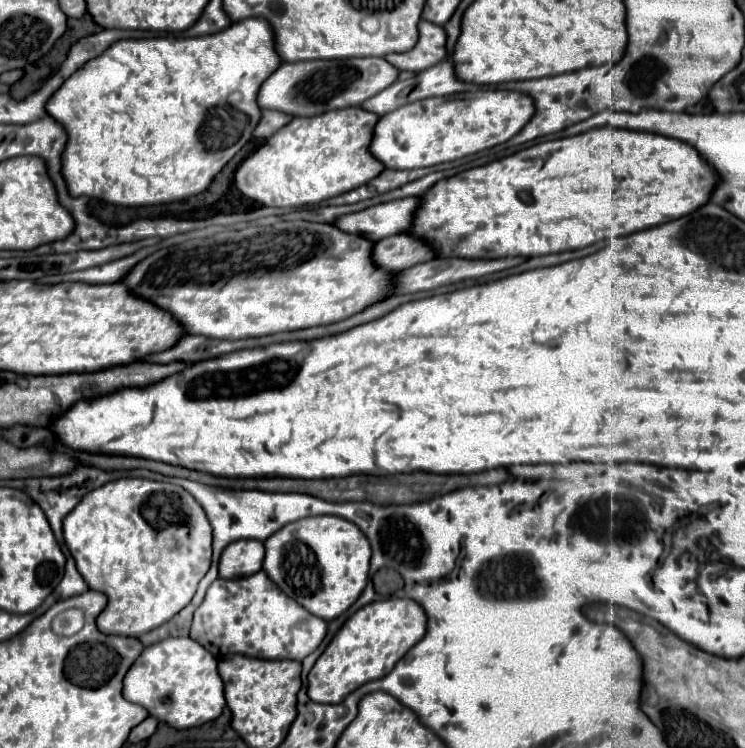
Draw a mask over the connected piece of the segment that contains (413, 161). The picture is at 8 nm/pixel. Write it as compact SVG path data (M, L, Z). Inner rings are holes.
M481 89L415 101L383 115L375 127L371 153L387 169L417 169L449 163L515 137L533 117L533 99L519 91Z

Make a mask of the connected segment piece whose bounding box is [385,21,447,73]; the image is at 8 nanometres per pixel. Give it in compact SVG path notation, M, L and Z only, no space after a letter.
M421 21L417 45L407 53L393 53L393 55L387 55L385 59L401 71L419 73L445 59L447 55L445 43L447 43L447 33L443 27L429 21Z

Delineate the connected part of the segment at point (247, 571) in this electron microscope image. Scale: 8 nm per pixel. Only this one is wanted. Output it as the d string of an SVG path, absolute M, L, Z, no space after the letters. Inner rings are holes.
M239 539L225 547L219 559L219 577L223 579L237 579L249 577L261 571L265 557L263 541L257 539Z

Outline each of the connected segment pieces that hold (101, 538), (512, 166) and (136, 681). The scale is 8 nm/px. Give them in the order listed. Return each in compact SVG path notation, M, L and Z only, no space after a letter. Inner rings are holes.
M125 477L93 489L63 519L63 535L89 589L101 591L109 599L107 607L97 617L101 633L139 637L167 623L191 603L197 583L211 565L211 525L203 507L183 487L167 481ZM165 517L179 517L179 521L167 523Z
M599 127L591 129L587 133L579 135L569 135L545 143L537 143L533 147L527 147L515 155L509 155L505 159L493 161L483 167L475 167L469 171L463 171L455 177L443 179L435 183L423 197L421 205L415 211L413 227L411 233L425 239L431 243L431 247L437 251L439 257L467 257L467 259L499 259L499 257L537 257L537 255L547 255L547 253L561 253L561 251L571 251L571 249L581 249L591 243L603 241L603 239L615 239L621 235L629 235L635 231L643 231L655 225L663 225L667 221L679 219L683 215L693 213L695 209L703 207L715 185L719 183L719 177L715 169L699 155L699 151L683 141L671 139L671 137L661 137L653 133L639 133L639 131L629 131L629 129L615 129L615 127Z
M191 637L163 639L145 647L123 679L123 697L149 711L151 717L175 729L199 727L223 713L223 681L217 673L217 659Z

